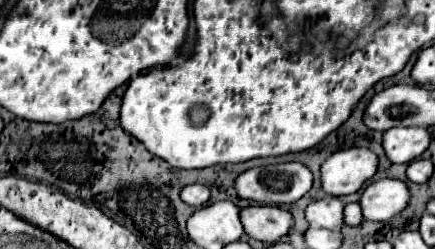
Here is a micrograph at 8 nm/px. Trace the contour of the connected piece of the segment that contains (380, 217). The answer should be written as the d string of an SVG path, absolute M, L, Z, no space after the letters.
M385 178L365 188L359 204L363 208L365 220L387 222L397 214L401 214L409 206L409 200L411 192L405 182Z

